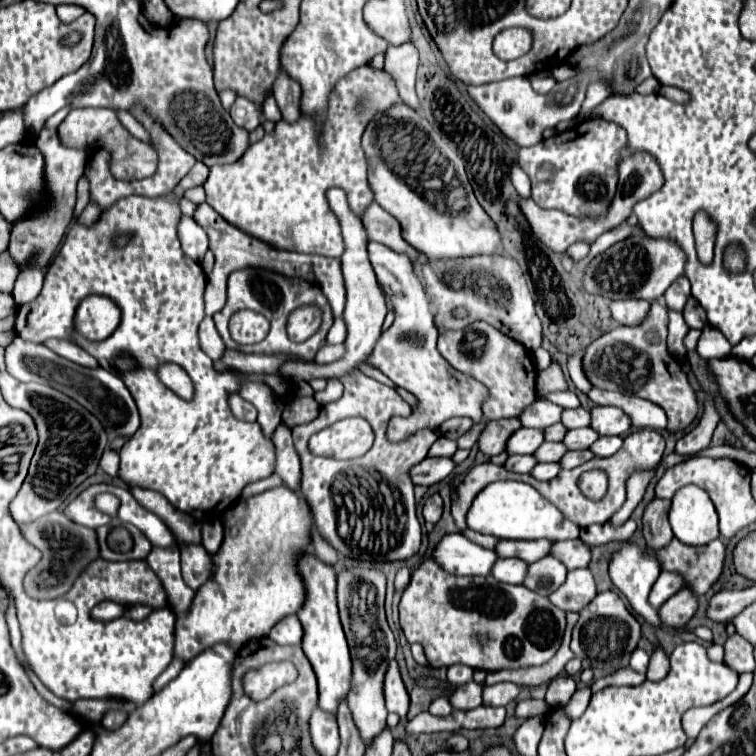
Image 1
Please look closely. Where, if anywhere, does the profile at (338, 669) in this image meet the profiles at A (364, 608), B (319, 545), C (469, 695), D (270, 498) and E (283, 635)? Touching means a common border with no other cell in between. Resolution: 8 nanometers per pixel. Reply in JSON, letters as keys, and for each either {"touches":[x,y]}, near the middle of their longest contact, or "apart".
{"A":{"touches":[344,634]},"B":{"touches":[322,559]},"C":"apart","D":{"touches":[303,582]},"E":{"touches":[301,627]}}

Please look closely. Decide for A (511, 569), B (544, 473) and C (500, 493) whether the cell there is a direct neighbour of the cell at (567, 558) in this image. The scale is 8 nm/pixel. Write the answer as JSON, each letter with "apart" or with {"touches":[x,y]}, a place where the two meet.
{"A":"apart","B":"apart","C":{"touches":[565,539]}}

